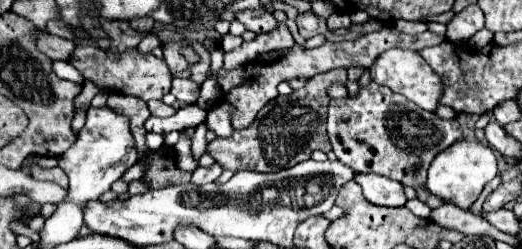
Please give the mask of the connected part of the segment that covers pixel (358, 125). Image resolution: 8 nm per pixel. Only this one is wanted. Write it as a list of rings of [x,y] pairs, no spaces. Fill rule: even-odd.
[[[377,82],[359,86],[357,96],[353,98],[331,100],[327,132],[333,152],[343,164],[359,174],[375,172],[411,188],[425,188],[427,168],[433,158],[461,140],[461,126],[457,120],[443,120]]]

